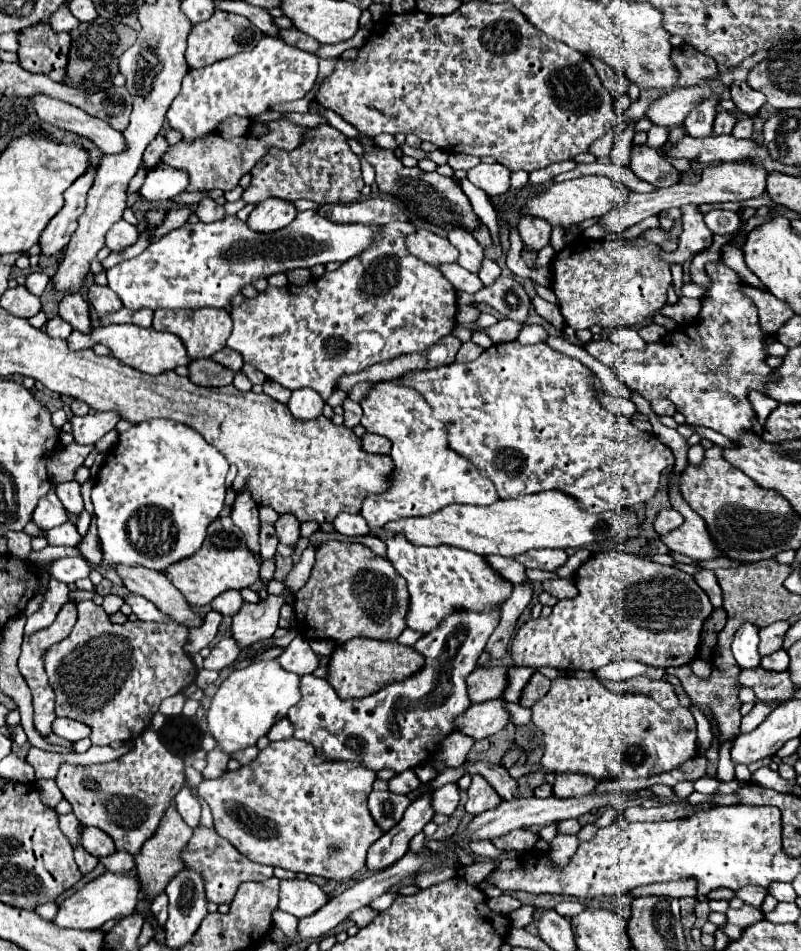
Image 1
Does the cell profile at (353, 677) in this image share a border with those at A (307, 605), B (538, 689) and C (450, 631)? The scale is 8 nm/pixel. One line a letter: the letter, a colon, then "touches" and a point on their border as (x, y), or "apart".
A: touches (367, 638)
B: apart
C: touches (385, 685)

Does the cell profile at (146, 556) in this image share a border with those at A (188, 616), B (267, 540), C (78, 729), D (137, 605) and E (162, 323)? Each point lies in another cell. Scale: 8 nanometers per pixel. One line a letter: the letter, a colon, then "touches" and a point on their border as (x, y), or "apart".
A: touches (140, 566)
B: apart
C: apart
D: apart
E: apart

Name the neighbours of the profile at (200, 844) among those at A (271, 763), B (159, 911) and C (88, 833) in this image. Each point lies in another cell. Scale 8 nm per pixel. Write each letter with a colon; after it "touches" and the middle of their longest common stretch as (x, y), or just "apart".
A: touches (241, 852)
B: apart
C: apart

